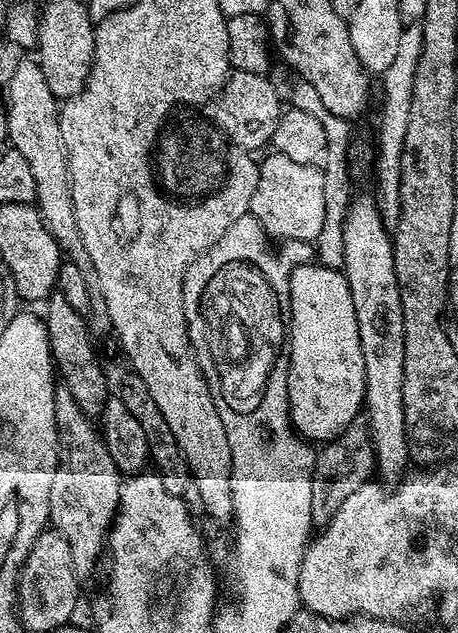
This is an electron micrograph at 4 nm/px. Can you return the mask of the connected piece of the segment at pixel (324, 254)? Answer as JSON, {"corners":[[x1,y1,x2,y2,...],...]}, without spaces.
{"corners":[[296,81,289,92,289,98,292,107,303,109,315,116,315,119,321,122,323,130,325,130,326,146,323,155,325,220,323,220,323,228,320,229,319,236,315,239,316,257,320,265,340,269,343,265,343,222,345,221,347,209,349,209,353,200,353,194,351,194,351,176,347,164,350,123,348,119,341,118,335,115,335,113,330,112,324,105,323,100,320,99,319,92,311,84,307,84,306,81]]}

